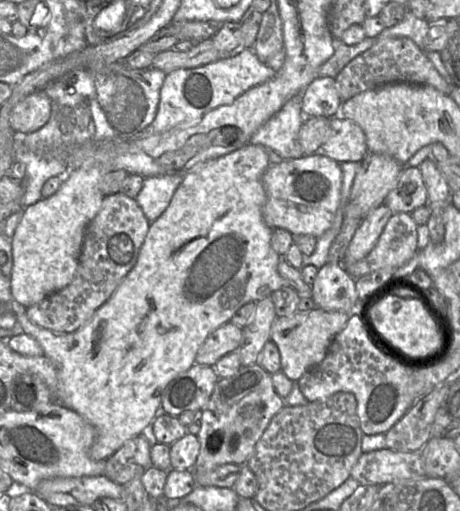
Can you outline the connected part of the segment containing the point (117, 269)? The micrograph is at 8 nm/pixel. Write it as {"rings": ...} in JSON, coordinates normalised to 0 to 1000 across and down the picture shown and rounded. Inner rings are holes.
{"rings":[[[261,376],[228,384],[215,415],[187,448],[157,550],[89,591],[61,601],[61,622],[72,632],[122,652],[157,652],[178,642],[241,583],[293,521],[326,438],[291,387]]]}

